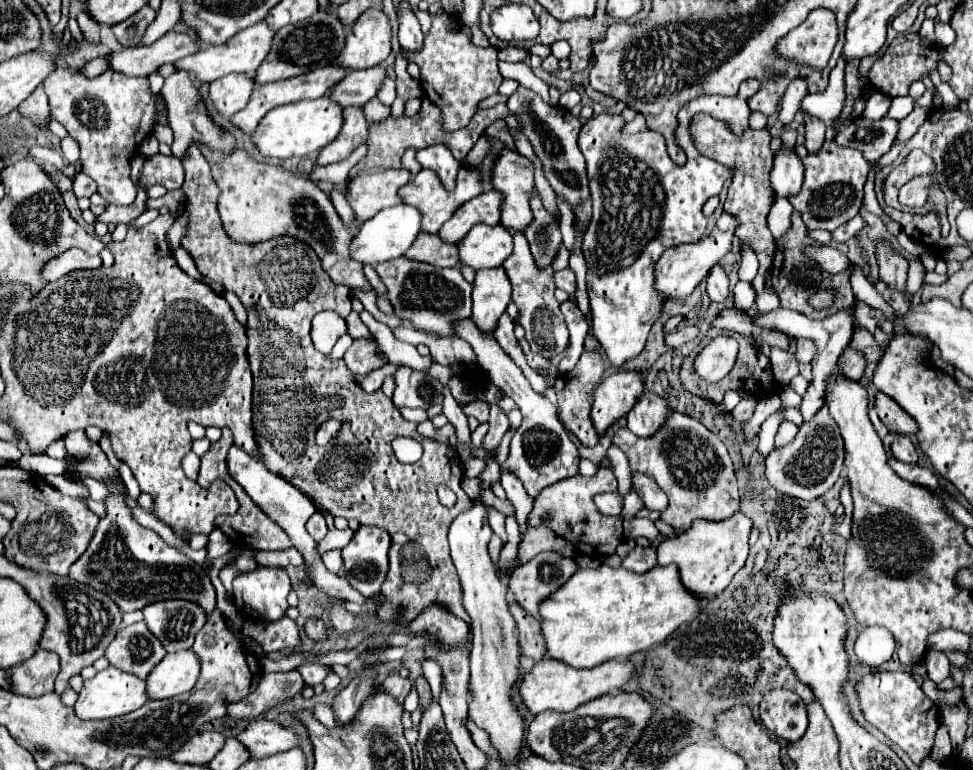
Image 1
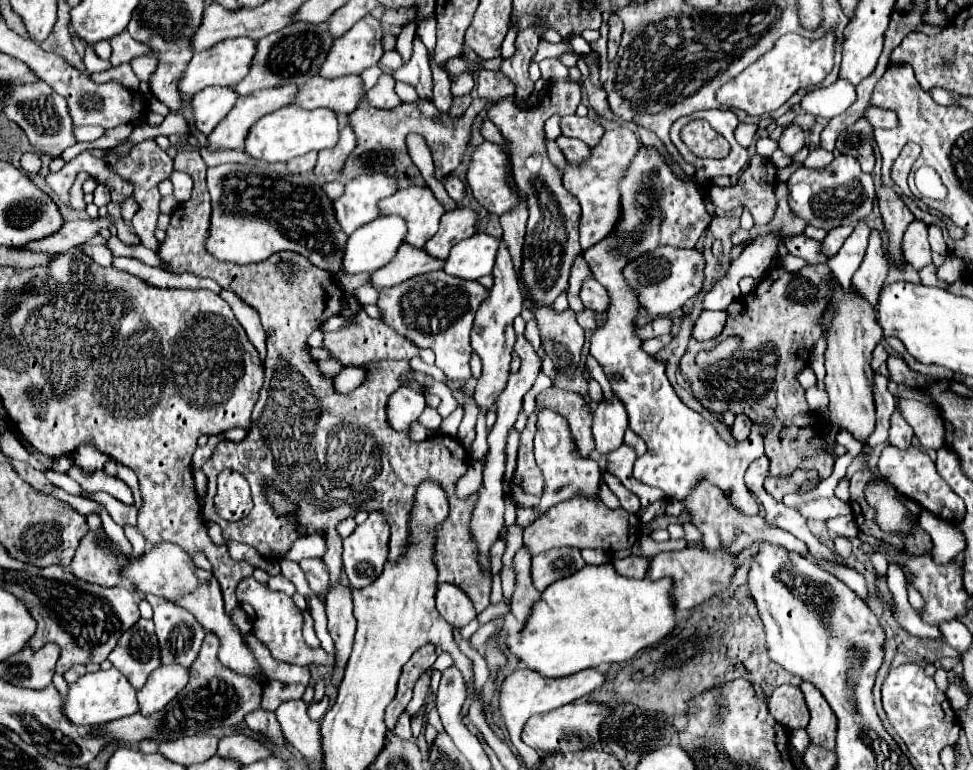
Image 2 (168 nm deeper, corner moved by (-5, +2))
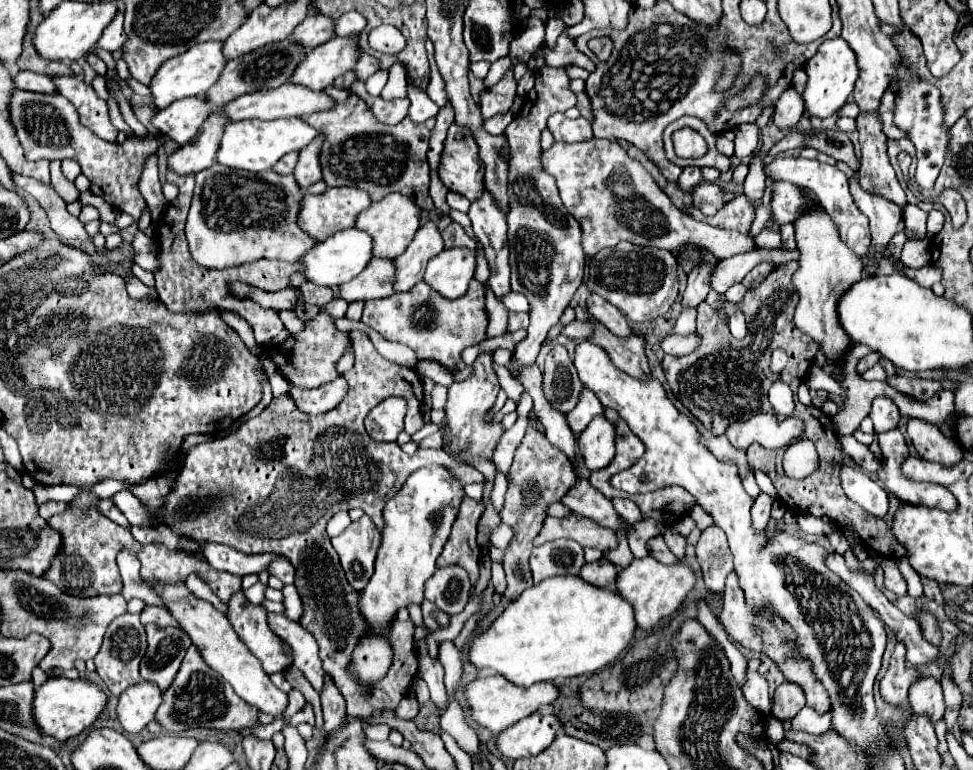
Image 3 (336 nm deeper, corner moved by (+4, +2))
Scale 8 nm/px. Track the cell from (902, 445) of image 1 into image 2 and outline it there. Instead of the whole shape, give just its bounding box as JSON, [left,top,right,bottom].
[890,411,914,449]

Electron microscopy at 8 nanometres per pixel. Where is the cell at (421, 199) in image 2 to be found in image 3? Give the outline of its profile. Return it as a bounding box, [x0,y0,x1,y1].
[355,193,421,259]

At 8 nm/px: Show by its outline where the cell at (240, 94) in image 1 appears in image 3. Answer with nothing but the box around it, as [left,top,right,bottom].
[151,97,211,145]

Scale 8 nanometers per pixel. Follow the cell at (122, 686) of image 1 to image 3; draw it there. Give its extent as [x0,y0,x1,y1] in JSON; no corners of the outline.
[33,677,107,741]

